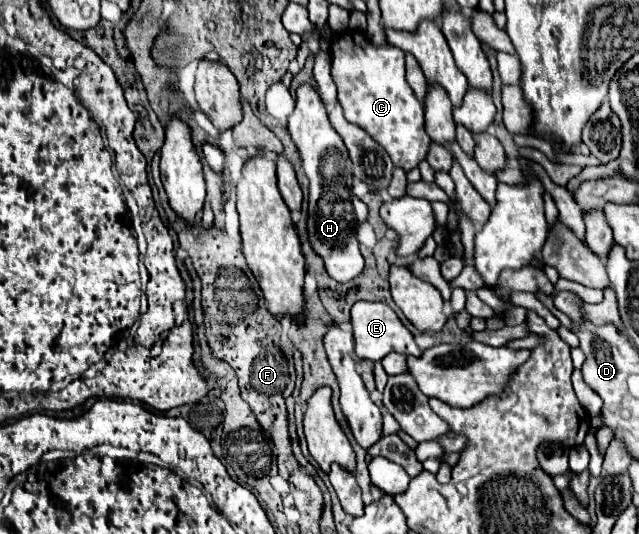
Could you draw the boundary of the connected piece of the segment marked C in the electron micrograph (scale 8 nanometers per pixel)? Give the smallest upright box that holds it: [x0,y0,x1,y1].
[331,30,431,172]

